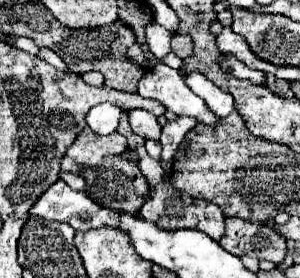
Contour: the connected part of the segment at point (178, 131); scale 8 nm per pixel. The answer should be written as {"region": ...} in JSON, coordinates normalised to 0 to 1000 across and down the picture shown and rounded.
{"region":[[[587,421],[580,435],[560,435],[540,457],[540,493],[533,493],[540,565],[533,565],[533,594],[540,594],[547,615],[573,615],[573,579],[580,579],[587,536],[607,514],[607,500],[620,493],[620,478],[653,457],[653,442],[660,435],[640,428],[640,421]]]}

